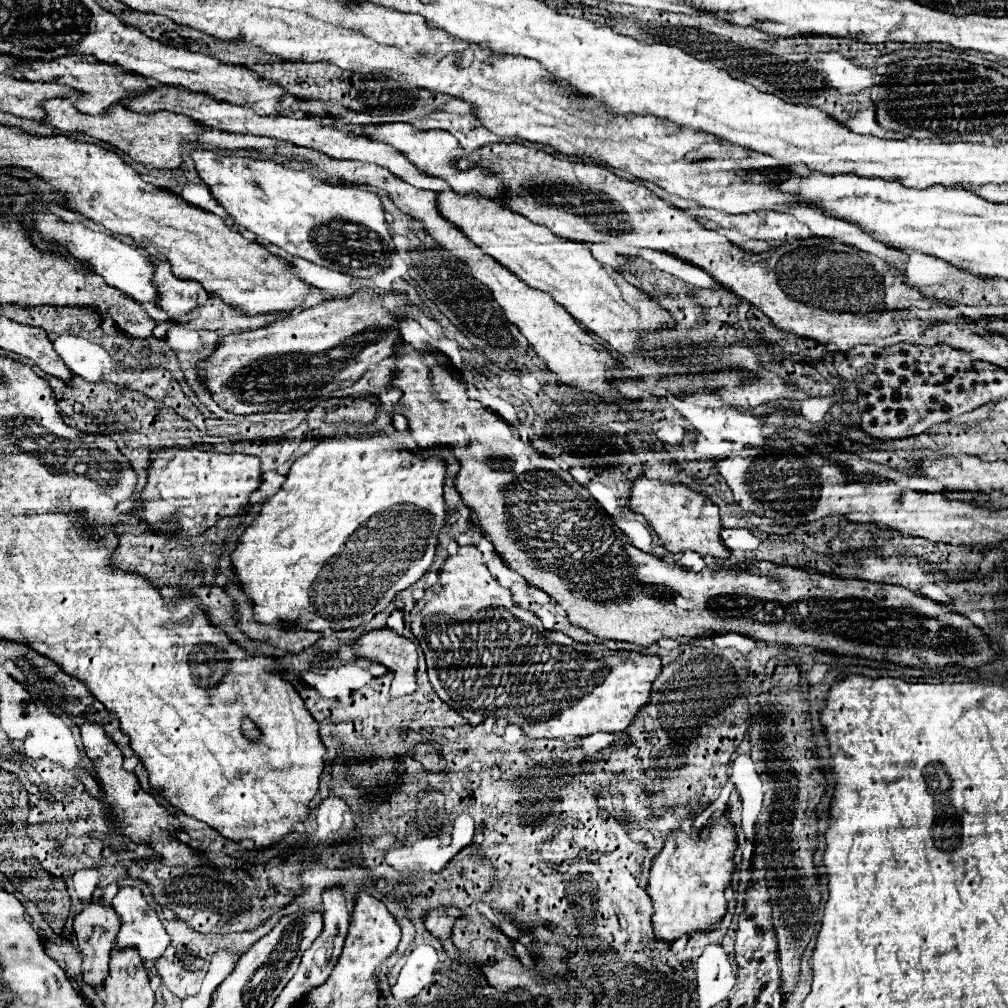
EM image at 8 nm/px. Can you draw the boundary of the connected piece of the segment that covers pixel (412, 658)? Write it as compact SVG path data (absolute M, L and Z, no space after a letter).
M382 628L364 634L350 648L356 656L376 660L394 672L394 690L390 692L392 696L404 696L416 690L418 652L412 640Z

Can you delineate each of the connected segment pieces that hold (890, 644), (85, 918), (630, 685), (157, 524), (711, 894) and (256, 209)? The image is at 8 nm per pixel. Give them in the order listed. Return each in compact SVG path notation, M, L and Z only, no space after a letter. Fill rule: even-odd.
M400 338L394 356L396 368L392 370L388 388L398 388L402 392L394 414L402 414L408 420L408 430L420 450L454 450L454 456L460 462L454 486L464 504L478 514L480 526L484 534L492 538L494 550L514 572L518 572L528 584L570 584L566 604L560 604L566 610L570 624L586 628L598 638L624 640L640 646L650 646L662 638L688 644L694 638L736 632L766 644L812 646L842 656L886 660L932 672L946 666L974 670L996 660L996 652L986 634L968 618L944 610L938 602L918 596L902 586L844 580L774 562L750 562L740 566L718 564L706 566L702 572L692 572L640 552L628 542L626 534L612 522L584 486L580 486L552 458L542 456L520 438L510 438L510 434L518 434L518 430L500 420L498 414L490 412L480 402L470 400L464 382L456 380L432 352L418 352ZM790 586L800 586L800 592L796 590L790 594Z
M100 900L84 902L84 910L78 916L74 916L74 934L78 938L78 946L80 946L80 952L84 956L84 960L82 960L82 980L84 980L84 984L88 984L92 988L102 986L102 982L106 978L106 972L108 972L110 950L112 950L114 938L118 934L118 928L120 928L118 914L110 906L102 906Z
M462 546L458 548L456 554L448 556L438 572L438 582L428 588L424 592L424 598L420 602L416 602L416 606L412 608L412 626L410 626L412 634L416 636L416 640L422 646L422 652L426 656L426 664L428 664L428 676L430 682L436 690L436 694L450 706L454 708L458 714L462 714L472 726L484 722L488 716L494 718L504 718L508 724L518 724L528 738L564 738L564 736L590 736L594 732L624 732L632 720L636 718L638 710L642 706L646 706L650 702L650 692L652 692L652 682L656 680L656 676L660 674L662 666L660 666L660 658L654 656L646 656L646 654L638 654L638 652L612 652L604 646L588 646L588 644L580 644L574 642L572 638L568 638L562 632L550 632L544 630L542 622L528 610L518 608L512 602L512 596L506 588L502 588L488 572L484 560L482 560L482 552L476 546Z
M162 448L152 450L150 466L148 466L148 482L142 490L142 522L148 524L150 532L190 538L206 532L224 516L234 516L240 508L248 506L250 494L260 486L260 460L256 456L246 454L218 454L218 452L202 452L196 448Z
M716 818L706 840L692 838L688 822L684 822L682 828L684 830L670 832L666 838L666 846L652 862L646 886L654 906L654 936L662 942L676 942L694 932L716 930L726 914L724 890L728 888L734 872L732 858L736 850L736 828L728 822L728 818Z
M202 148L192 150L190 156L194 160L198 176L210 188L218 204L230 214L234 224L252 230L258 236L260 244L272 244L292 256L310 260L318 266L326 266L330 270L356 278L372 278L390 264L390 256L396 250L388 232L388 224L384 220L382 202L374 192L340 184L328 184L320 178L312 178L312 174L306 170L292 170L276 160L222 156Z

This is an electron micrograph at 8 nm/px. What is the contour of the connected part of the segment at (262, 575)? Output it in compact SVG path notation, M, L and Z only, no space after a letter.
M380 436L320 438L316 442L316 446L306 456L298 458L292 464L280 492L276 492L272 498L268 498L262 504L262 510L256 516L256 520L240 536L236 550L230 554L230 560L232 560L236 582L242 586L244 594L252 602L256 622L260 622L260 624L284 622L284 624L298 626L298 628L310 630L310 632L326 632L326 630L338 632L338 630L358 628L358 626L368 624L378 612L382 612L396 598L396 594L400 590L414 586L422 578L422 574L428 570L428 566L432 564L436 544L438 544L438 532L444 526L444 518L446 518L446 504L444 504L444 496L442 496L444 462L438 456L422 458L420 454L406 452L406 450L376 450L374 438L380 438Z

